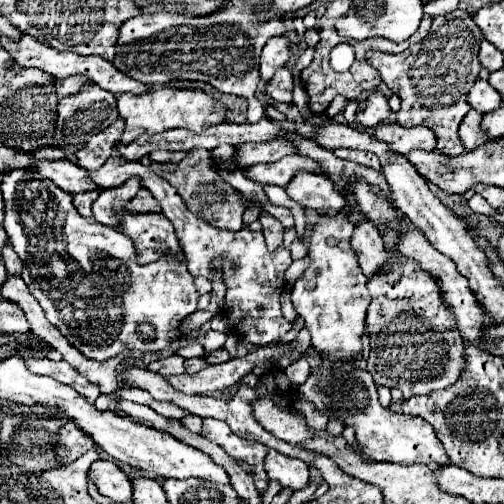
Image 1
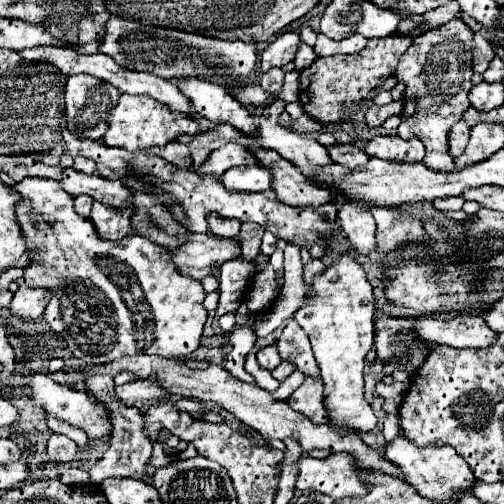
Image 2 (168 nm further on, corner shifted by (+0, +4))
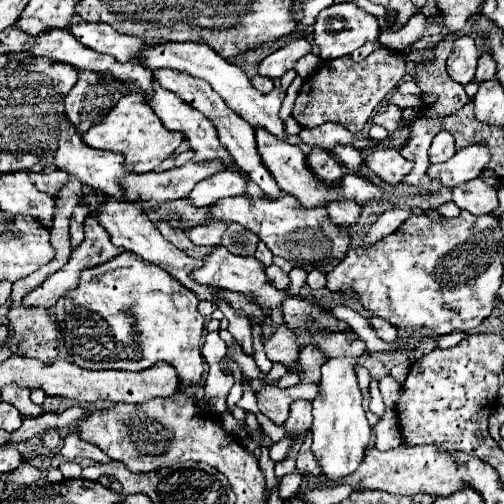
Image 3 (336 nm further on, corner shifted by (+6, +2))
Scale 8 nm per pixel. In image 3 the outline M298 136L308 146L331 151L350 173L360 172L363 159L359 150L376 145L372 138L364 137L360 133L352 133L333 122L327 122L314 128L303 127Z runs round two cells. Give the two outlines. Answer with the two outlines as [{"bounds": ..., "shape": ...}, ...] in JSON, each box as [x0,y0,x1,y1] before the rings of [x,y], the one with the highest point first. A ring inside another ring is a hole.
[{"bounds":[298,122,376,151],"shape":[[[327,122],[314,128],[302,128],[298,136],[308,146],[322,148],[331,151],[336,145],[349,145],[355,149],[368,149],[375,147],[376,142],[370,137],[364,137],[360,133],[352,133],[346,128],[333,122]]]},{"bounds":[331,144,363,173],"shape":[[[341,144],[336,145],[336,147],[331,150],[331,153],[335,156],[335,158],[339,159],[350,173],[355,171],[360,172],[363,159],[359,149],[354,149],[353,146]]]}]

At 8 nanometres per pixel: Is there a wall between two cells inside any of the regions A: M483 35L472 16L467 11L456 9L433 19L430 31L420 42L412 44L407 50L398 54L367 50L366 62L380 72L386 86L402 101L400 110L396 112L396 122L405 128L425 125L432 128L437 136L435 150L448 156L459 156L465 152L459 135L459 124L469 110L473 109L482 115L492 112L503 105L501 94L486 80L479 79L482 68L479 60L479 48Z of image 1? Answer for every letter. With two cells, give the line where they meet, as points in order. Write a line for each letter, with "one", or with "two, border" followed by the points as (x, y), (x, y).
A: two, border (478, 79), (472, 84), (466, 94), (467, 103), (471, 108)

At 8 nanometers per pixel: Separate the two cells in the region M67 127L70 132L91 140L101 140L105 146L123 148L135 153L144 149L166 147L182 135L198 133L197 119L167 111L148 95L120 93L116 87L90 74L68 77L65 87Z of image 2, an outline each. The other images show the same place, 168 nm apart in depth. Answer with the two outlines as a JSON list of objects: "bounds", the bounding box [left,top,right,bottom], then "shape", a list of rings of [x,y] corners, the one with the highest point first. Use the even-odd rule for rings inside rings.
[{"bounds":[65,74,121,140],"shape":[[[76,74],[68,77],[65,87],[65,108],[67,127],[70,132],[91,140],[101,140],[107,129],[112,109],[116,107],[121,93],[108,82],[90,74]]]},{"bounds":[101,93,199,153],"shape":[[[121,93],[118,104],[112,109],[109,120],[106,122],[107,129],[101,142],[105,146],[123,148],[133,153],[144,149],[152,150],[155,147],[166,147],[182,135],[197,134],[199,129],[197,119],[178,112],[167,111],[167,108],[148,95],[125,93]]]}]

